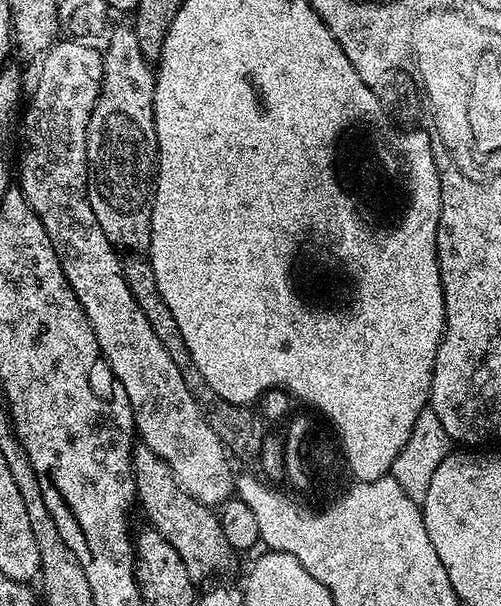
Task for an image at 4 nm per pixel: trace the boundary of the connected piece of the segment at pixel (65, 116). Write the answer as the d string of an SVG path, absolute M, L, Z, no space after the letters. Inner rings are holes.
M57 39L39 61L40 81L22 116L28 149L20 160L19 187L46 226L68 285L84 307L104 359L130 398L143 447L154 450L170 466L172 477L190 498L209 506L223 505L234 492L229 451L186 390L179 369L135 301L124 280L121 257L116 257L117 249L106 238L90 206L88 127L104 82L104 57L91 43L65 39Z

